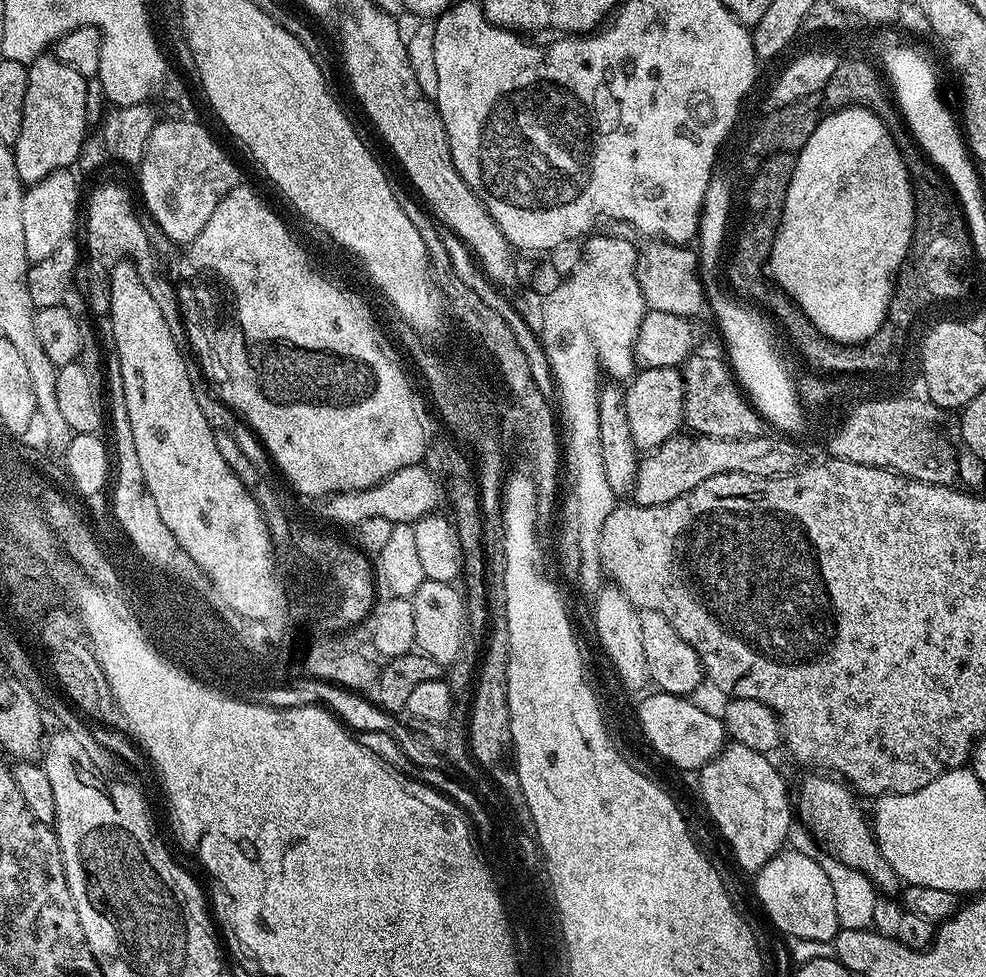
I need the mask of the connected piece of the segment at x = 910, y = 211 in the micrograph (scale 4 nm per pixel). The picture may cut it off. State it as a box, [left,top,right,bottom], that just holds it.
[772,106,916,344]

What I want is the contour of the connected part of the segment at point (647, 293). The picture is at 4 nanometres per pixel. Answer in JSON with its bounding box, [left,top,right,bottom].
[636,242,705,318]

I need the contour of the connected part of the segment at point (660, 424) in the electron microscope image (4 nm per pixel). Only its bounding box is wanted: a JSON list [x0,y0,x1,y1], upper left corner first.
[624,367,684,449]

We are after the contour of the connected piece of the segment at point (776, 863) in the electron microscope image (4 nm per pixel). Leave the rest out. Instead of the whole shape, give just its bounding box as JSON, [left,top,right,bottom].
[754,850,840,944]

